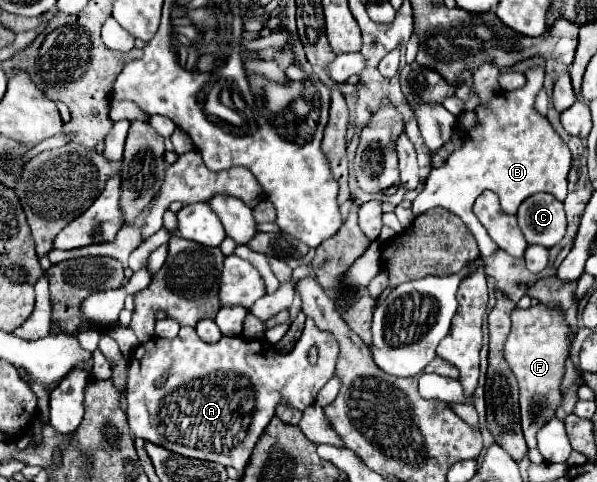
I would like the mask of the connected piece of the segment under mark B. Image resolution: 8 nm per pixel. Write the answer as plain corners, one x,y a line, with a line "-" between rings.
532,68
526,72
526,86
520,90
512,90
512,92
500,92
486,108
476,108
478,114
478,126
472,128
464,140
464,146
456,152
450,154
450,158
446,160
446,164
442,168
432,168
432,172
426,178
426,186
424,190
416,196
416,200
412,202
412,212
414,216
430,210
430,208
446,208
452,214
460,216
460,220
468,226
468,230
474,234
478,246
480,246
480,254
482,256
490,256
492,252
496,252
496,244
494,240
490,240
490,236
486,236
486,228
482,228
480,222
476,222
474,212
472,212
472,204
474,200
484,192
484,190
492,190
498,194
502,210
508,214
516,214
520,202
524,202
528,196
536,194
536,192
548,192
552,196
556,196
558,200
566,198
566,176
570,170
570,150
568,146
562,142
562,138
554,132
554,128
550,126
550,122
546,118
542,118
536,110
534,110
534,100
536,94
542,90
542,82
544,82
544,68

